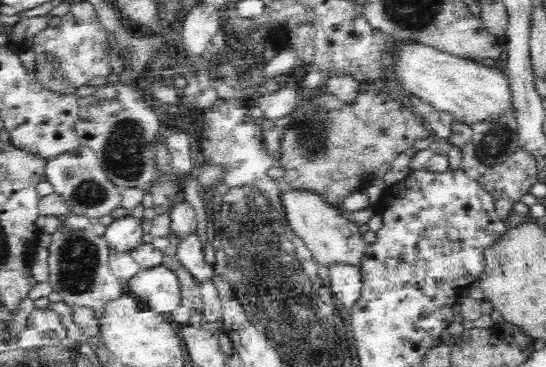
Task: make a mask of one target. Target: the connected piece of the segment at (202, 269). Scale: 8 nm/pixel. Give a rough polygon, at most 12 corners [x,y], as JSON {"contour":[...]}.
{"contour":[[197,231],[178,245],[177,258],[198,285],[212,281]]}

